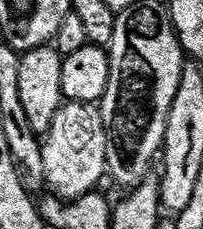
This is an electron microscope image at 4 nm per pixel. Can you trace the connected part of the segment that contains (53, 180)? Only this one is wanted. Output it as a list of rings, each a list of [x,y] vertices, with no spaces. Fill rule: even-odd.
[[[68,100],[59,105],[49,130],[42,137],[43,179],[46,187],[54,195],[69,201],[92,191],[99,179],[104,179],[105,162],[105,126],[101,114],[94,103],[86,104],[80,100]]]

